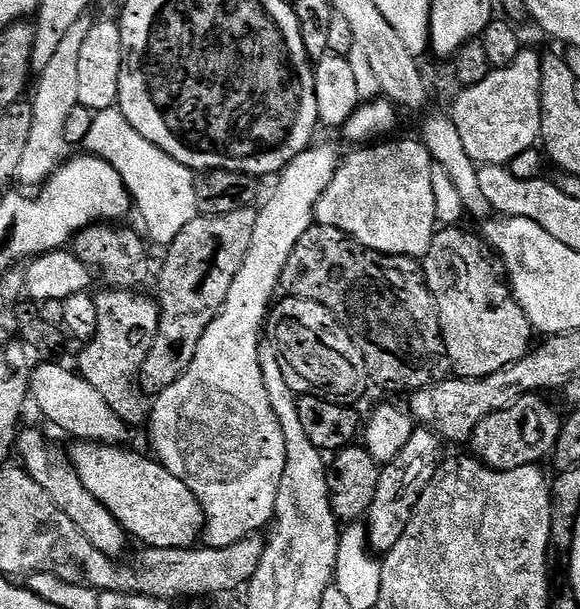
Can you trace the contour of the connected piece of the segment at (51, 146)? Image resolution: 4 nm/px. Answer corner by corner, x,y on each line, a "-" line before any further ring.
89,18
76,21
76,25
72,25
70,32
62,38
52,61
48,61
47,68
37,76
36,86
33,88
33,91
35,90
34,96
32,96
34,105
32,109
32,130
30,130
28,136
28,145
24,149
24,154
20,157
16,176
17,182
23,183
23,185
21,184
23,188
34,189
45,183
67,158
68,146
64,139
64,125
67,122
68,113
79,104
78,63
80,61
80,49
84,46
84,37
88,37
90,26
92,26
92,23

